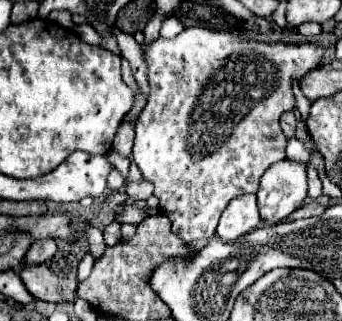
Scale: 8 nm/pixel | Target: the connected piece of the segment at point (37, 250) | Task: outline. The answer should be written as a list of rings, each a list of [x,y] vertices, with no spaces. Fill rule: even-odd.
[[[52,239],[34,241],[34,243],[28,247],[28,253],[26,253],[26,257],[24,257],[24,263],[26,263],[26,265],[44,263],[44,261],[48,261],[56,251],[58,251],[58,247],[56,247],[56,241],[52,241]]]

